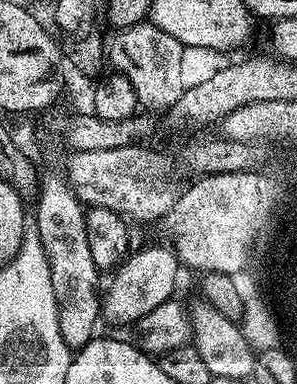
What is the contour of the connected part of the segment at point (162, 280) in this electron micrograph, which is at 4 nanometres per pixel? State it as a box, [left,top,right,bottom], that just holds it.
[102,243,182,325]

